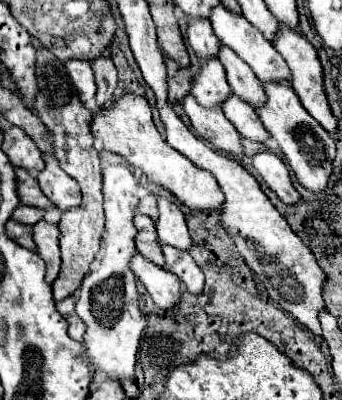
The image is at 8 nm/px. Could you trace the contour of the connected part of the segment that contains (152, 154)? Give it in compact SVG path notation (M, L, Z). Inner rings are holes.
M125 93L109 107L99 109L93 115L93 137L103 141L103 147L111 153L121 155L133 167L139 167L155 185L173 193L183 205L193 211L207 211L207 209L221 209L223 205L223 191L219 189L215 177L201 167L195 167L185 155L175 151L167 145L167 141L157 131L151 107L145 97Z

